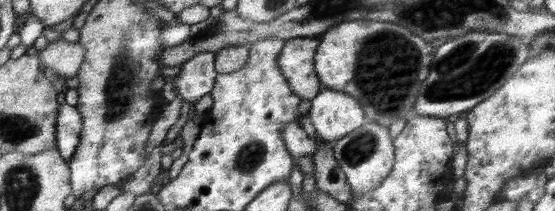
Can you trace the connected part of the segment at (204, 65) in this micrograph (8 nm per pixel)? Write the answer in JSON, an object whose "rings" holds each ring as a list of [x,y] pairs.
{"rings":[[[203,52],[195,55],[193,58],[187,60],[185,64],[181,65],[181,71],[179,78],[175,80],[168,78],[167,80],[175,84],[176,97],[181,97],[183,103],[195,103],[201,96],[209,94],[213,89],[215,78],[218,76],[217,71],[214,67],[216,52]]]}

